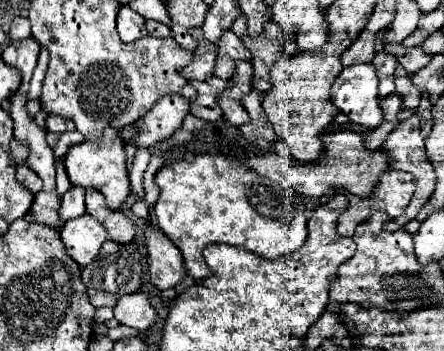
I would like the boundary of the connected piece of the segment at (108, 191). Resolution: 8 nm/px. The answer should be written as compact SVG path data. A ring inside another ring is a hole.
M107 127L103 131L103 137L97 141L83 141L83 143L73 145L65 155L65 169L73 185L93 187L101 191L111 209L121 209L121 205L131 195L131 183L129 183L129 171L127 171L127 159L125 159L125 143L117 137L117 129L113 127Z

